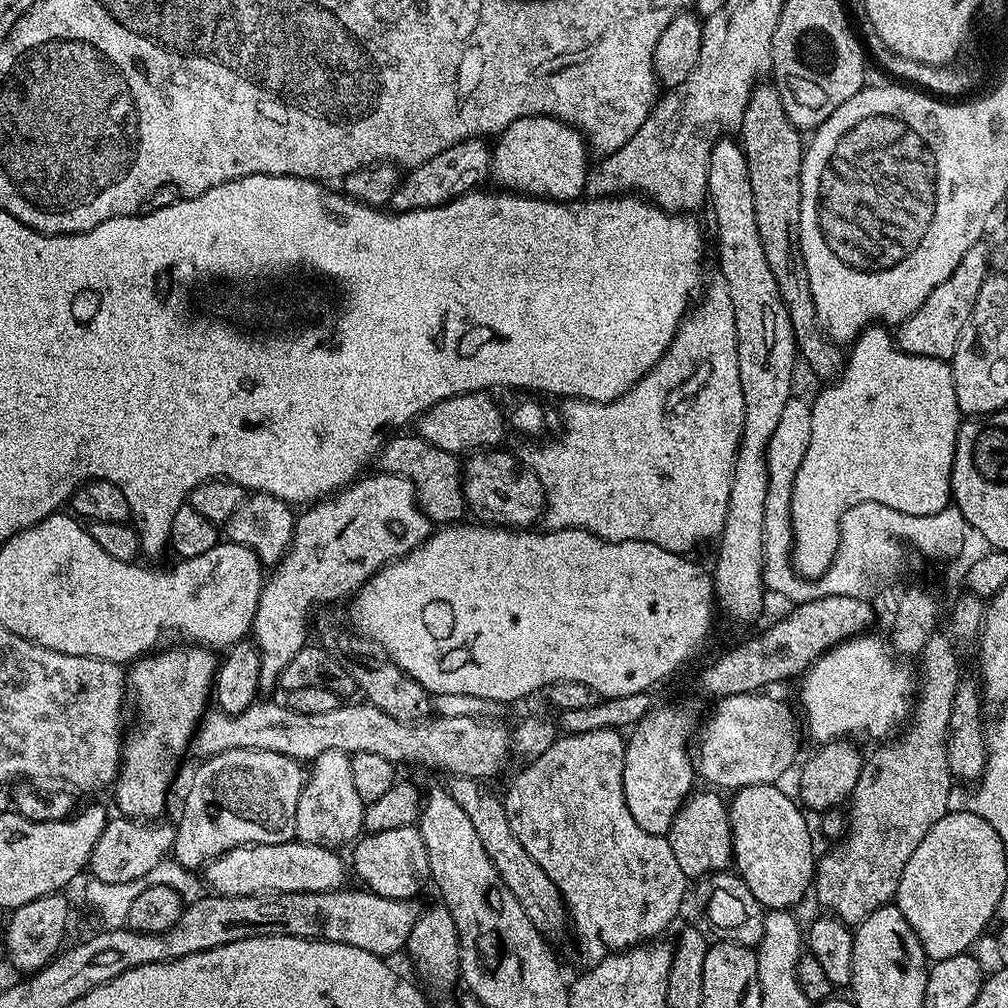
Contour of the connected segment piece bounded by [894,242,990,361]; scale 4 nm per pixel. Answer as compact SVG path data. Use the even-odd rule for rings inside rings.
M981 242L970 246L962 262L954 266L954 274L950 274L942 286L934 286L930 298L898 325L894 332L898 348L915 356L951 361L954 350L958 350L958 338L970 318L970 310L974 310L974 302L978 302L978 290L982 290L982 282L990 275L986 245Z

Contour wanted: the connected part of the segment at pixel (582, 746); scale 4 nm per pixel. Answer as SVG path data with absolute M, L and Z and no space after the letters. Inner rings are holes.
M614 728L590 730L586 734L574 734L573 736L561 735L550 746L550 750L546 750L546 754L531 761L525 772L520 772L513 778L508 793L503 793L502 796L506 818L510 818L510 830L514 830L514 838L522 842L522 850L526 850L526 854L530 854L530 858L538 862L538 866L542 866L550 882L558 886L560 897L564 899L564 906L568 909L571 931L573 933L576 931L576 948L580 951L581 958L585 960L585 965L588 966L602 962L608 956L614 956L618 952L625 952L627 948L635 948L645 942L652 942L663 937L660 935L671 926L672 919L679 914L680 907L684 904L684 891L690 884L689 877L682 874L682 866L678 866L678 861L674 858L674 850L668 839L663 836L646 834L646 830L642 830L642 826L634 822L634 814L630 814L623 782L625 743L625 737Z

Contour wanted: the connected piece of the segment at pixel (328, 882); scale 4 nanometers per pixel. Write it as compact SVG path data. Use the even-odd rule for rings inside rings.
M289 842L286 844L247 844L241 848L230 850L226 854L222 854L217 860L211 860L203 869L202 879L209 889L218 896L261 896L267 892L329 892L335 888L345 887L344 880L344 864L346 868L346 860L340 857L339 851L323 848L322 846L314 846L313 844L301 844L299 842Z

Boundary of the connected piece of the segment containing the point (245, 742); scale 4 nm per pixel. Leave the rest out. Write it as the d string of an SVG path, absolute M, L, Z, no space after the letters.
M257 702L251 704L242 714L226 714L219 710L209 710L204 713L204 719L200 722L194 737L194 752L200 758L217 756L219 752L226 750L238 750L239 748L257 748L267 752L277 752L291 760L311 762L318 758L318 754L326 754L326 750L342 750L349 754L361 752L362 754L378 754L382 758L391 760L393 764L400 766L405 760L408 764L421 764L424 768L441 768L448 772L449 777L465 776L481 782L487 781L487 776L496 775L504 764L504 759L510 756L510 732L506 727L495 724L492 720L475 720L472 716L436 716L417 720L399 720L386 710L378 710L378 706L367 702L360 704L341 703L340 707L330 710L327 714L298 714L298 710L288 707L287 703L263 704Z

